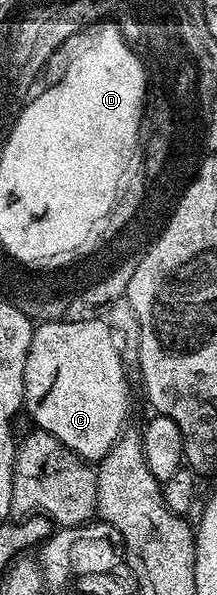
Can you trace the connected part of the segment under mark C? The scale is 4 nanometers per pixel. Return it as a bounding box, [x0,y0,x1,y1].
[23,317,133,461]

